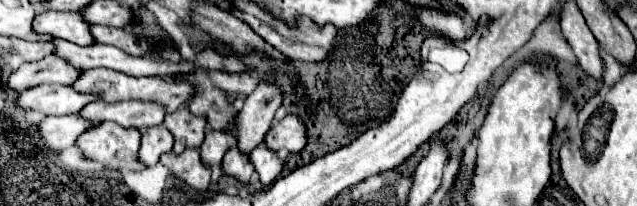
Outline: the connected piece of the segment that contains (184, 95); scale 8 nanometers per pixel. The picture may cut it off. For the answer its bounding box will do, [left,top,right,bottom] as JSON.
[72,68,194,112]

